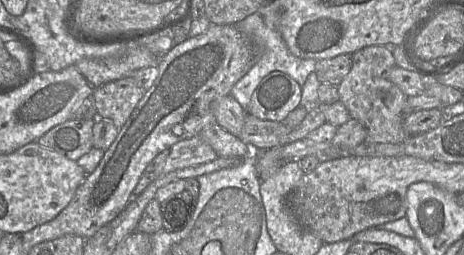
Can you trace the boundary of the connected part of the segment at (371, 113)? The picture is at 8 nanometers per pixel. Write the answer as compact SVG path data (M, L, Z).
M387 46L364 47L352 54L352 68L338 86L339 101L347 108L351 119L365 127L367 143L398 144L408 137L402 126L408 97L388 78L388 73L395 66L395 58Z

